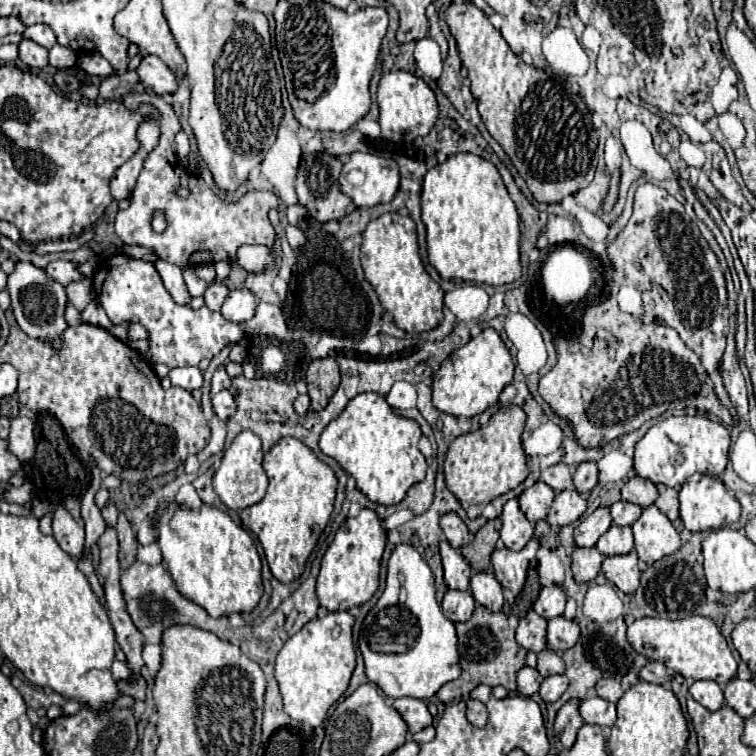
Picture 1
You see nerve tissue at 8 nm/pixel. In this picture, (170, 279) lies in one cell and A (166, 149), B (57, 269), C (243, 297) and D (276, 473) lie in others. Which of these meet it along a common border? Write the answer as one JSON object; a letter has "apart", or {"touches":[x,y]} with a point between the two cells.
{"A":{"touches":[171,262]},"B":"apart","C":"apart","D":"apart"}

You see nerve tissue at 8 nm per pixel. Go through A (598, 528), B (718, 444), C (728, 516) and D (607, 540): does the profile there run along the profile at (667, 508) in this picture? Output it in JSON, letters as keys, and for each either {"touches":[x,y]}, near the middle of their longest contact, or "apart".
{"A":"apart","B":{"touches":[665,484]},"C":{"touches":[678,507]},"D":"apart"}

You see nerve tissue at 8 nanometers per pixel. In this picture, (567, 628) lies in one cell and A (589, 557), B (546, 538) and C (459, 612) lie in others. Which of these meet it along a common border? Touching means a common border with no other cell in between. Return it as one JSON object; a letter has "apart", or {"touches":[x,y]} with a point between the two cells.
{"A":"apart","B":"apart","C":"apart"}

